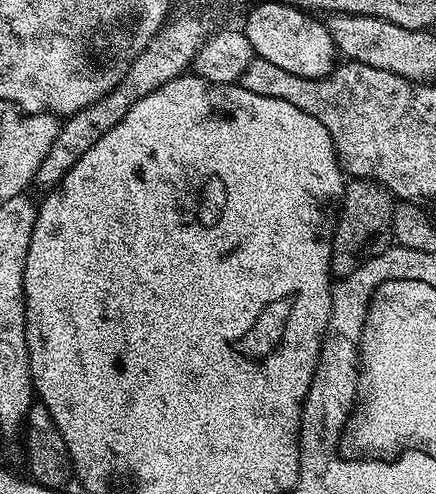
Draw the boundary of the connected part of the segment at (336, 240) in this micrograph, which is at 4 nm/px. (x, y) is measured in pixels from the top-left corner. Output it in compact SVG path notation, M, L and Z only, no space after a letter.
M349 179L344 185L340 210L336 214L336 226L332 229L332 274L343 278L354 274L358 266L378 258L386 249L393 247L392 210L394 197L391 192L373 180Z

